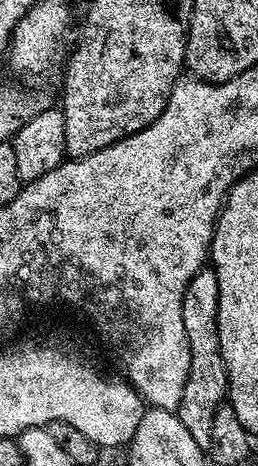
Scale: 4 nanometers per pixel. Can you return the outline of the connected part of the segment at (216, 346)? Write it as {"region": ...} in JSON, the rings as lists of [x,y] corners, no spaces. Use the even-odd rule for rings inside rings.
{"region":[[[211,266],[201,268],[182,298],[182,326],[186,326],[186,338],[190,342],[190,374],[182,390],[182,402],[178,415],[190,438],[205,450],[210,446],[210,430],[214,430],[214,414],[225,403],[228,395],[228,375],[222,358],[222,346],[218,342],[218,278]]]}

